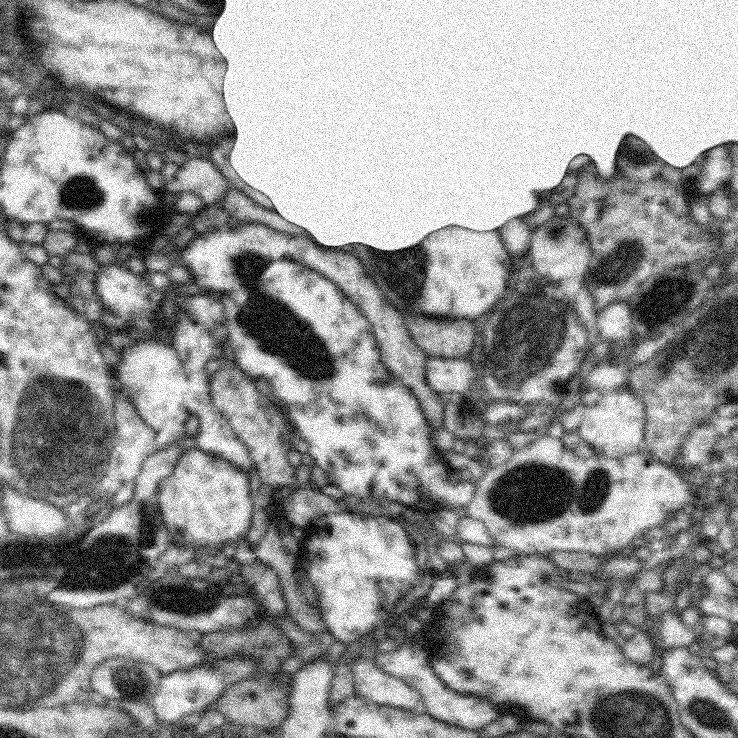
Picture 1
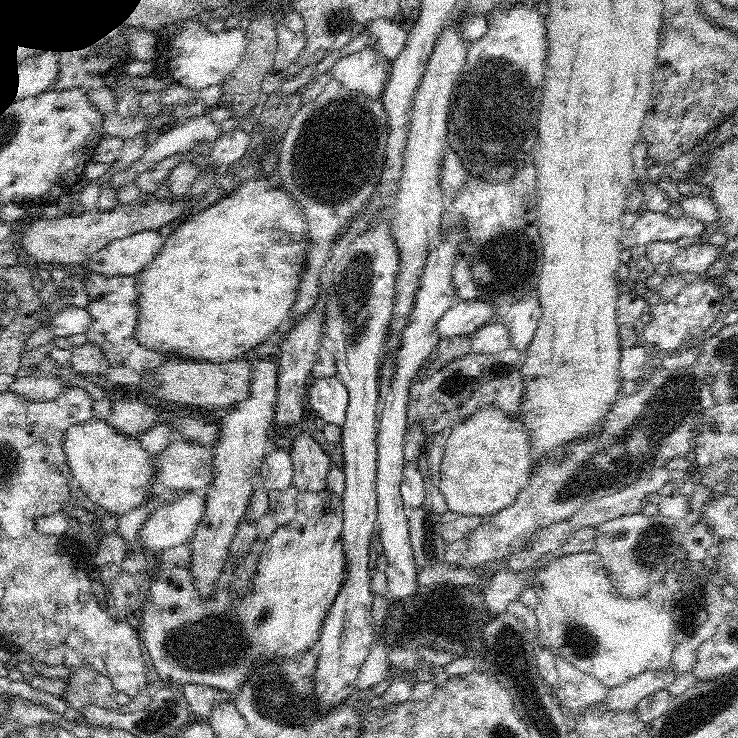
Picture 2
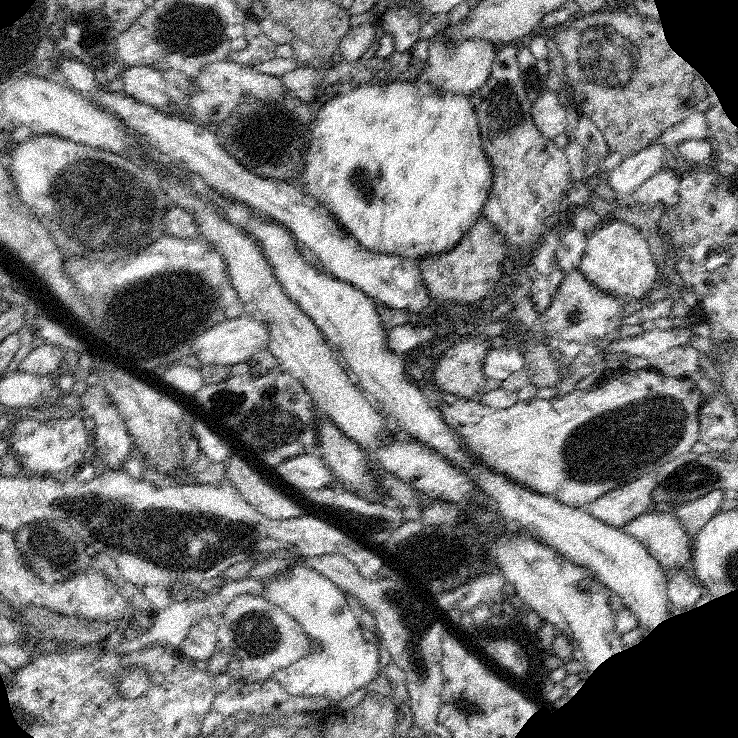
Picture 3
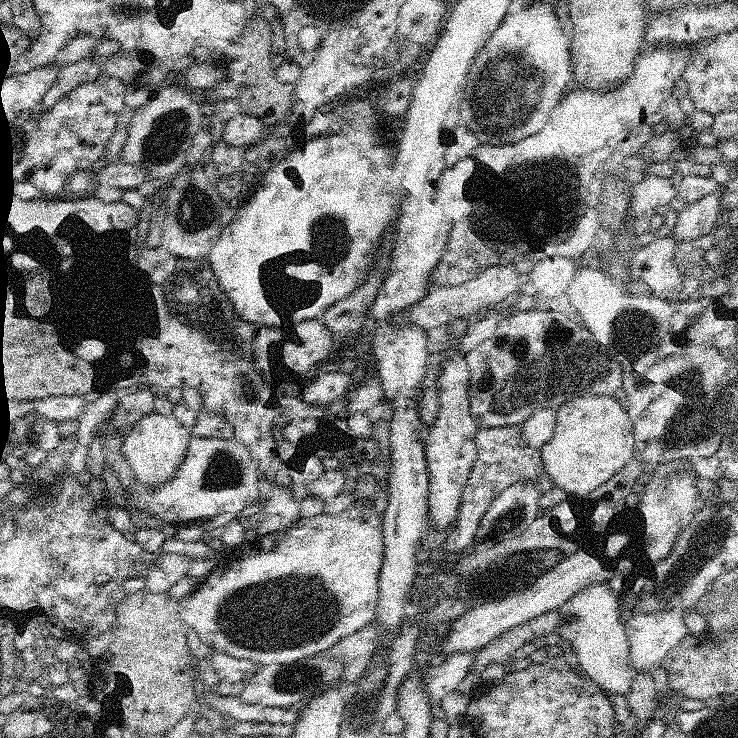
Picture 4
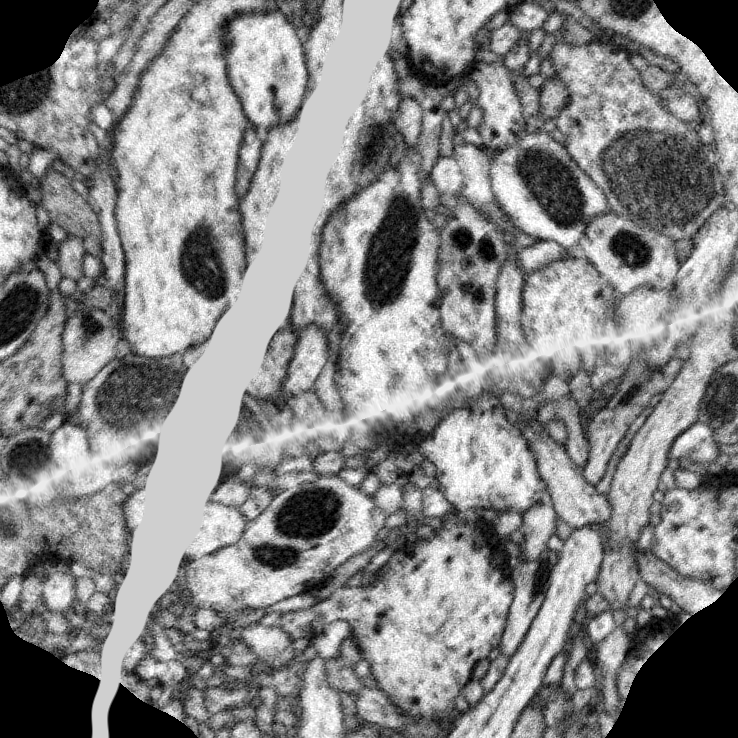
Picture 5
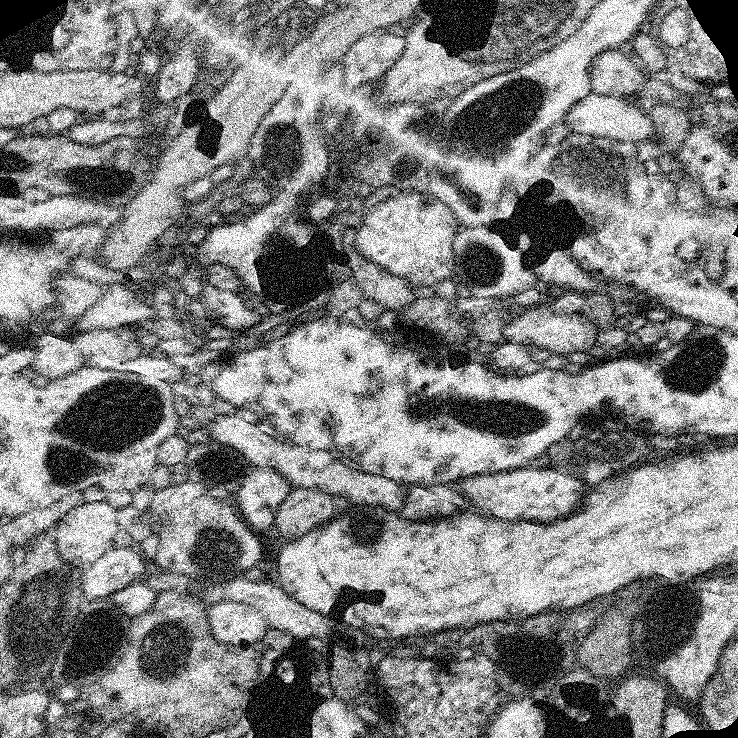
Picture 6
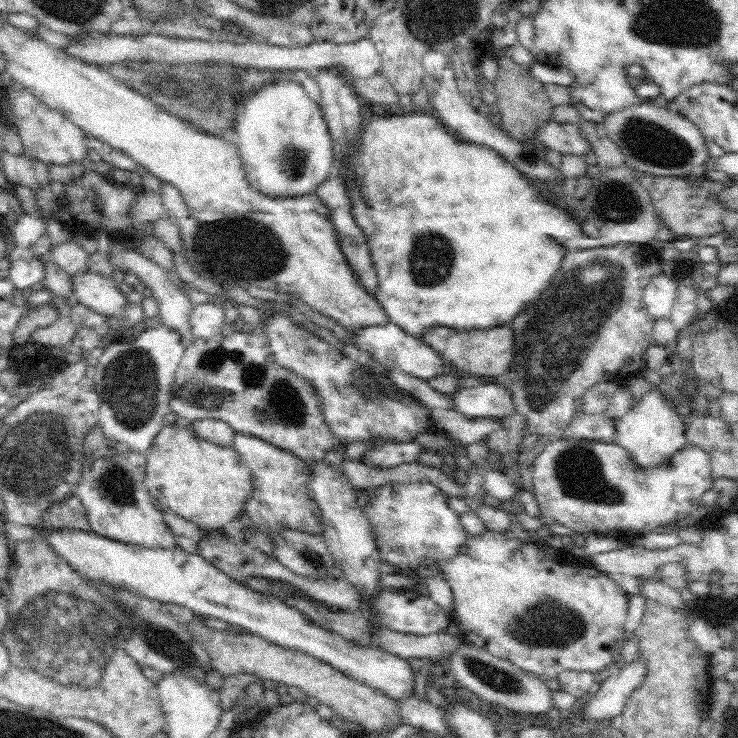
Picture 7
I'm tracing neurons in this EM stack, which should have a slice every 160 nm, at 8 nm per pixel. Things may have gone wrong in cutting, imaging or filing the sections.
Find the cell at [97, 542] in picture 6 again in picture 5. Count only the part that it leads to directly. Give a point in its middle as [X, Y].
[211, 528]

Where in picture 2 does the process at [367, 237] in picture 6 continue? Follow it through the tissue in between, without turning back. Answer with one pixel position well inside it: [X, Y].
[480, 467]

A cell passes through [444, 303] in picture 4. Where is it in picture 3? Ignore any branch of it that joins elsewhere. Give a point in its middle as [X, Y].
[236, 341]

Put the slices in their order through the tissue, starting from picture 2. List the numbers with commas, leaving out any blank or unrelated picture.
2, 3, 4, 7, 5, 1, 6

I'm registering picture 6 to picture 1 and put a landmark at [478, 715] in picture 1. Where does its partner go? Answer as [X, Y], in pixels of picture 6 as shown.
[50, 216]

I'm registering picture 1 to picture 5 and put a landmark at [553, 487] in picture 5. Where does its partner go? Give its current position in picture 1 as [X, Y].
[325, 624]

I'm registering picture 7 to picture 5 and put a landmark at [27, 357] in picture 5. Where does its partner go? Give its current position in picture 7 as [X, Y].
[678, 188]

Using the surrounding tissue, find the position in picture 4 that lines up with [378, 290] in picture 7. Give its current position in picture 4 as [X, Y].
[391, 269]

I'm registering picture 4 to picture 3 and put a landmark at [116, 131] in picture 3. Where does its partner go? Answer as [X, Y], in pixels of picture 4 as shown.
[459, 34]

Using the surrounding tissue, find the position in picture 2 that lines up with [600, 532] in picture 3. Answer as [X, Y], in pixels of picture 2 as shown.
[260, 719]

